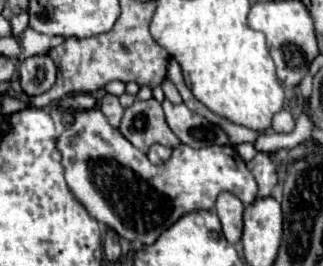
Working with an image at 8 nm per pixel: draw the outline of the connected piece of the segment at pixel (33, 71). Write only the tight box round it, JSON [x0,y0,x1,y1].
[20,56,56,96]

